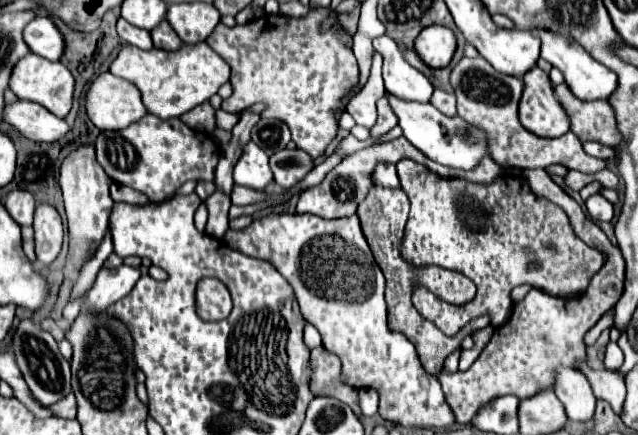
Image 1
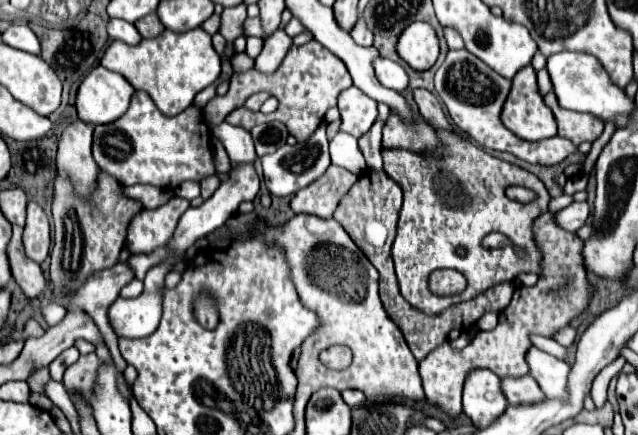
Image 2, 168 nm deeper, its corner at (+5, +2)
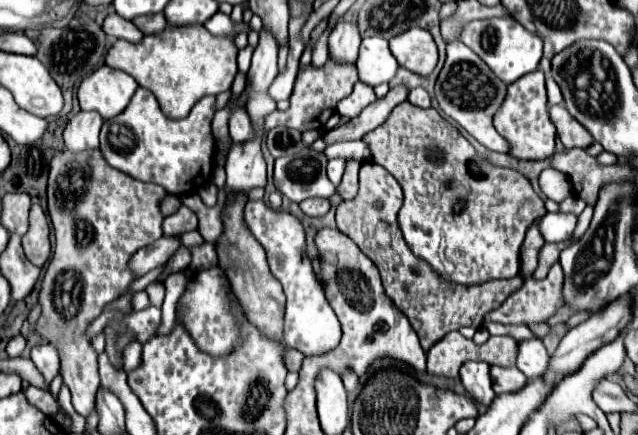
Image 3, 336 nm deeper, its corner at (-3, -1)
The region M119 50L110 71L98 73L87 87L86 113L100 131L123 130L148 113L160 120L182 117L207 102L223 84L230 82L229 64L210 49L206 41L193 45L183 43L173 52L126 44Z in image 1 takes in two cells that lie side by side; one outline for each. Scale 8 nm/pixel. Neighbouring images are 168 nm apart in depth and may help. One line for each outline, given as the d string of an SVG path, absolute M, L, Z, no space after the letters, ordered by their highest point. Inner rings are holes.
M206 41L184 44L177 51L169 52L158 48L142 49L123 44L110 65L111 74L137 86L143 105L148 113L160 120L178 118L203 104L217 94L219 88L230 82L229 64L214 53Z
M111 71L98 73L94 81L89 82L86 94L86 113L88 119L93 122L100 131L117 131L139 122L143 116L148 114L147 108L143 105L141 92L137 86L127 80L122 80Z

